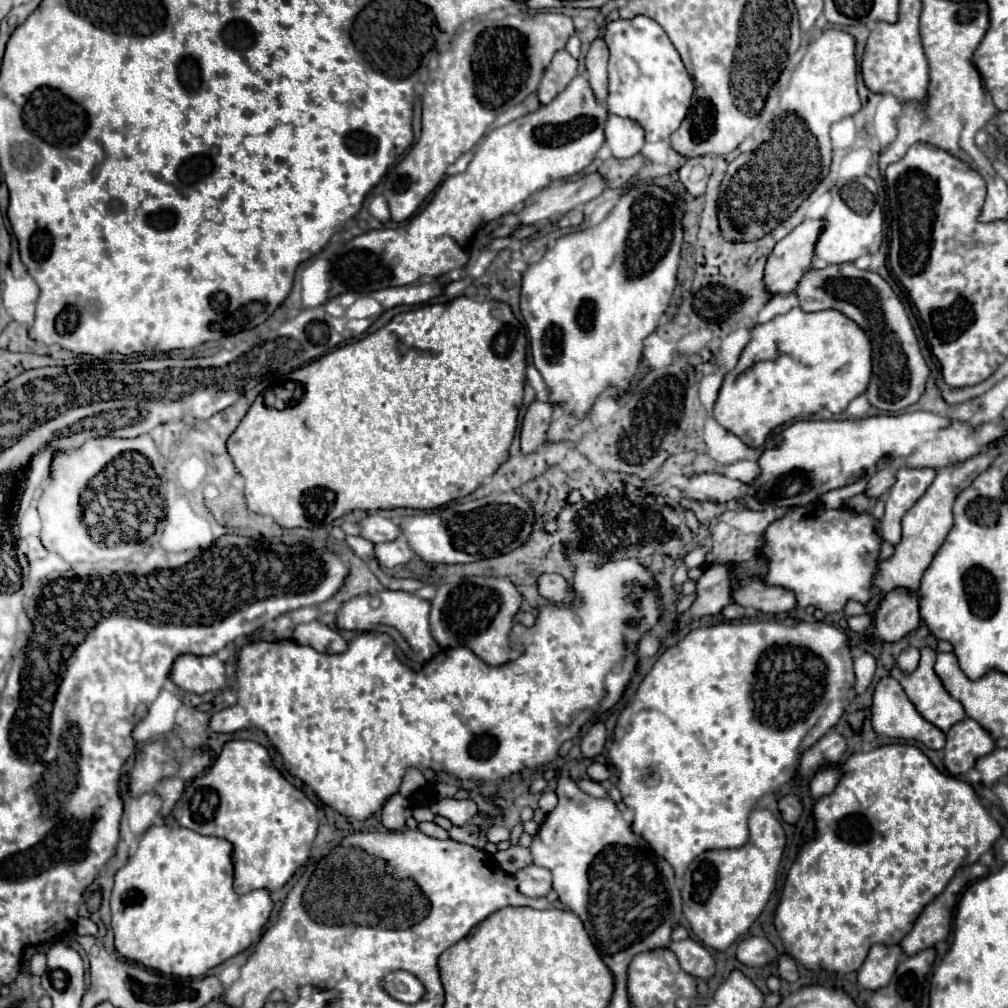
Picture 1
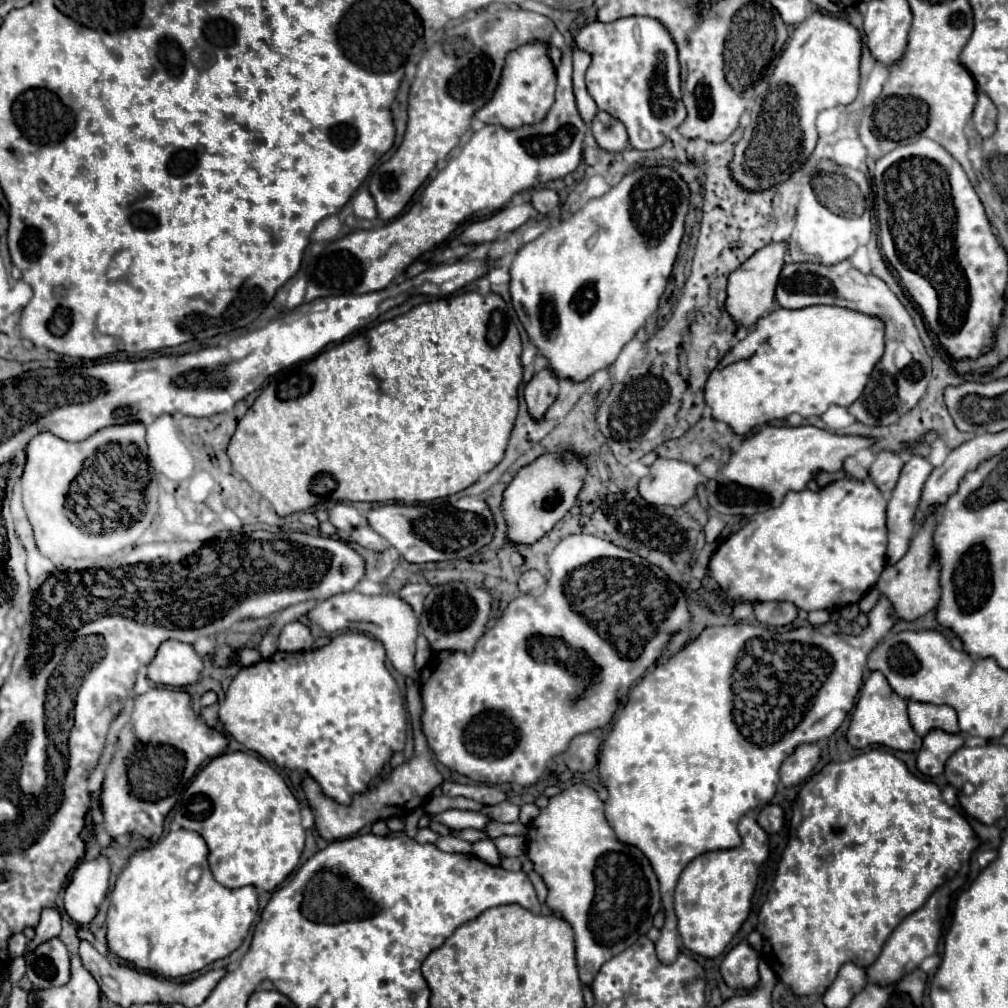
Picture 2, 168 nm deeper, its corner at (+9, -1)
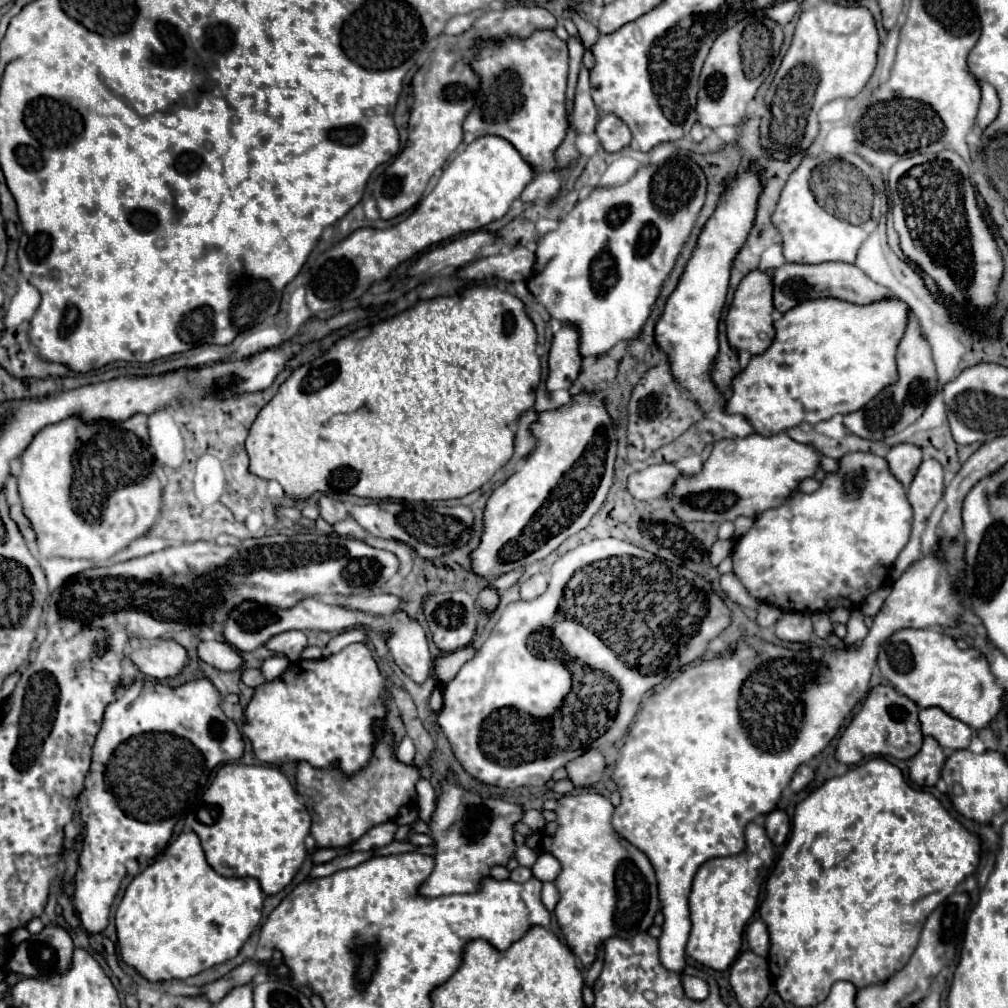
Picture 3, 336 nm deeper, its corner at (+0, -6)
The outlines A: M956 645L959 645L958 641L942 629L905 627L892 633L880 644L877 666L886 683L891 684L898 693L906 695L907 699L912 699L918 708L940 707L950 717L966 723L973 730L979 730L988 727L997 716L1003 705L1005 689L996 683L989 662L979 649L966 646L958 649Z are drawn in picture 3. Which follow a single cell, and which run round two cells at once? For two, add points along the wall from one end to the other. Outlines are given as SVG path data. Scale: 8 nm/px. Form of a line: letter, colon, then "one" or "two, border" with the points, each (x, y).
A: one

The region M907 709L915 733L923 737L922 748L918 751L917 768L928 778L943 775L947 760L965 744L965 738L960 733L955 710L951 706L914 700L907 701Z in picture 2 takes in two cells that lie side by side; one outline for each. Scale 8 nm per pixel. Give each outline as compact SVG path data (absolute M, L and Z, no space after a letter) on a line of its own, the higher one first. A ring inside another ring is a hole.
M908 700L907 709L911 725L919 736L924 737L933 729L960 732L957 714L951 706Z
M941 729L930 730L930 732L923 737L922 748L918 751L917 768L928 778L943 775L947 760L949 760L959 748L962 748L963 744L965 744L965 738L960 732L950 733Z

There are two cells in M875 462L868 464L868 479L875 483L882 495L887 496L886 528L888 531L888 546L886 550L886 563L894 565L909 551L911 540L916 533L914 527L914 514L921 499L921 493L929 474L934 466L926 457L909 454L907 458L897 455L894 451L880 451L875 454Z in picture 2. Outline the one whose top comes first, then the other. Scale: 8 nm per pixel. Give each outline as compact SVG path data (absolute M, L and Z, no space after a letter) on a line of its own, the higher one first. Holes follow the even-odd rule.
M880 451L875 454L875 462L868 464L868 479L875 483L882 495L889 496L897 484L905 457L894 451Z
M909 454L905 458L897 484L887 498L886 528L888 531L888 546L886 550L886 563L888 565L896 564L909 551L911 540L914 533L916 533L913 517L921 499L923 486L933 469L934 466L926 460L926 457Z

